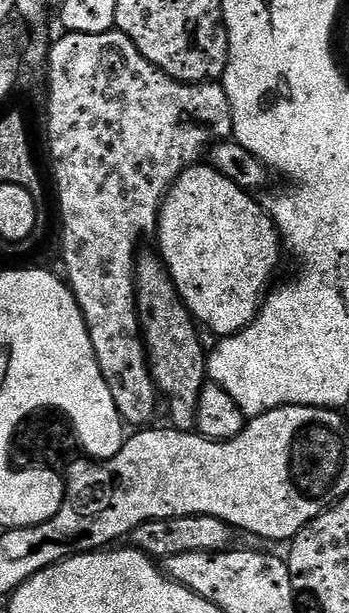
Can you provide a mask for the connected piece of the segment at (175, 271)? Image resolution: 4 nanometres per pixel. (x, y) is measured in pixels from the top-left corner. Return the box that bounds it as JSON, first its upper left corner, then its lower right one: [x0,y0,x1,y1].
[157,165,283,337]

